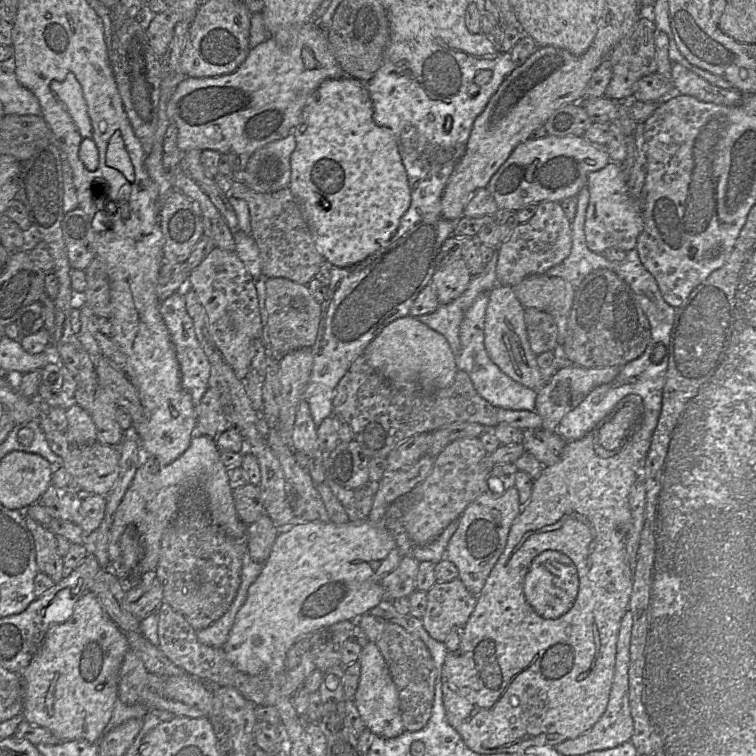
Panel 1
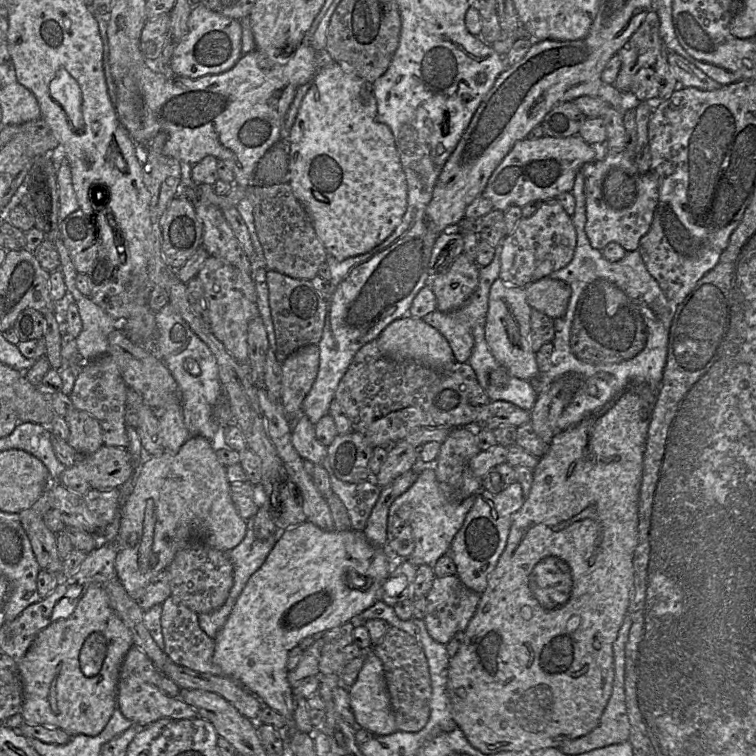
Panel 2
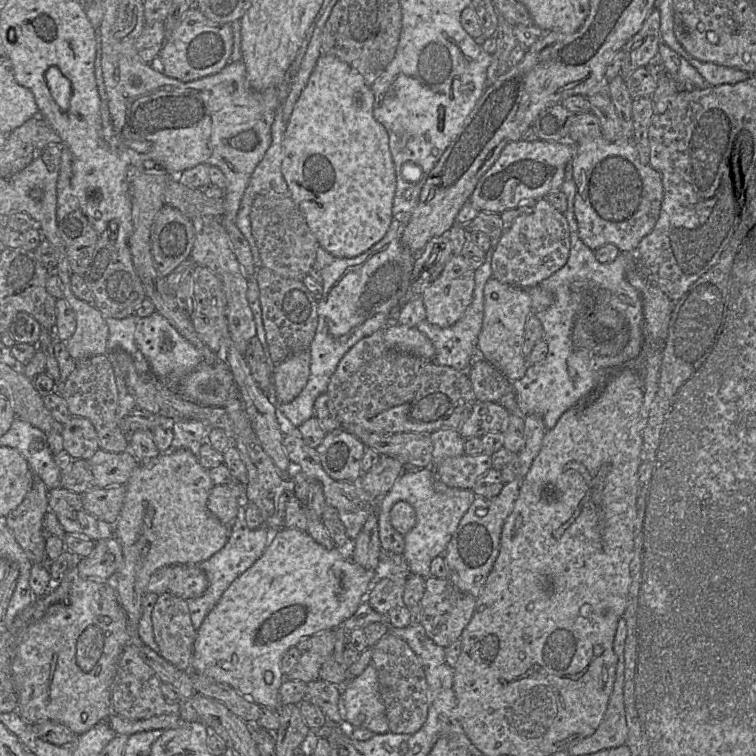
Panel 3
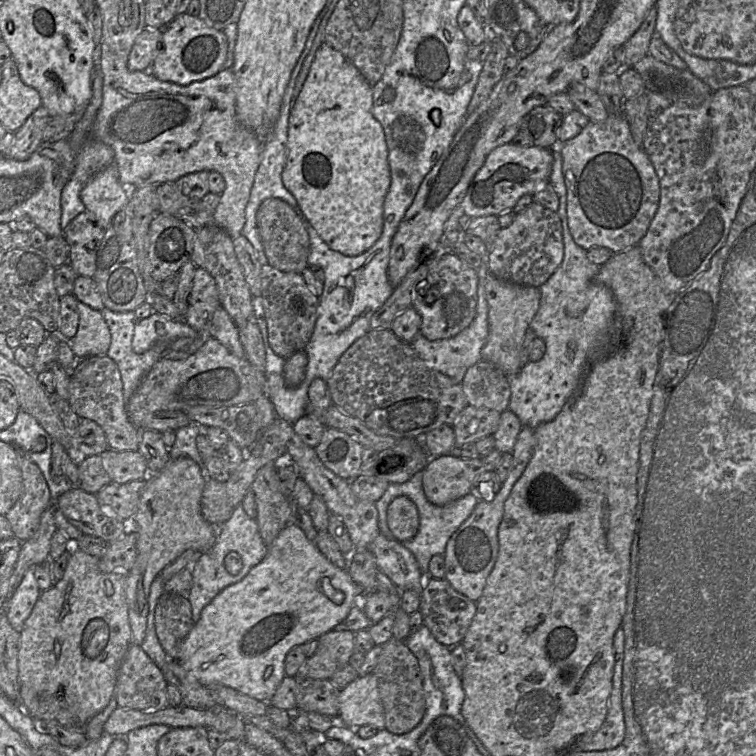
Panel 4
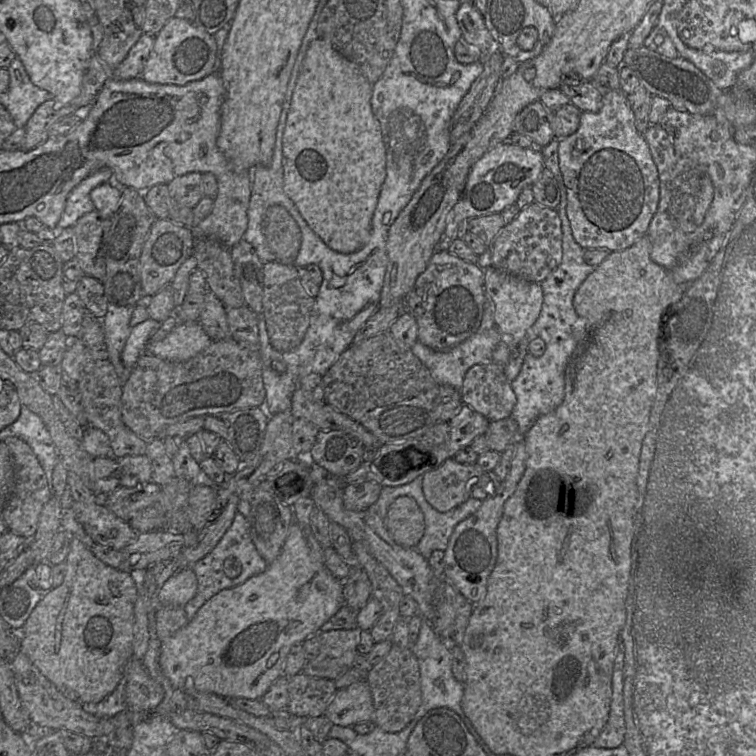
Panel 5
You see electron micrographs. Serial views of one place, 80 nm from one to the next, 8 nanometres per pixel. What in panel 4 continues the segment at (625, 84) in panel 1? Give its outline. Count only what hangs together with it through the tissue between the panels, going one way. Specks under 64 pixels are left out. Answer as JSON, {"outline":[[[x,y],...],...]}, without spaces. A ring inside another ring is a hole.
{"outline":[[[653,6],[647,13],[639,29],[623,45],[624,68],[632,67],[643,57],[648,55],[651,37],[655,32],[657,20],[657,7]]]}

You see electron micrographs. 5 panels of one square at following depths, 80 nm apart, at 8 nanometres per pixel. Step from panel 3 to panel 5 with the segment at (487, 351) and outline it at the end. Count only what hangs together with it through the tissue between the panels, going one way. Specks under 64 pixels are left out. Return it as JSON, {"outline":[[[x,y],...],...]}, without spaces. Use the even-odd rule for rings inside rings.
{"outline":[[[496,267],[484,269],[486,297],[494,304],[494,320],[501,333],[501,341],[493,351],[493,362],[505,367],[513,349],[530,336],[530,329],[537,320],[543,303],[540,283],[530,282]]]}

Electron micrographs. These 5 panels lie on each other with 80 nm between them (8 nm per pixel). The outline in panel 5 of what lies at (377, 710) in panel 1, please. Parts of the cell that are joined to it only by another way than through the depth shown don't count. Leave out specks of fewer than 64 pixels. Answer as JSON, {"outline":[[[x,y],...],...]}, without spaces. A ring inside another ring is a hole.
{"outline":[[[365,679],[343,689],[337,689],[324,716],[334,725],[353,727],[373,720],[373,699]]]}

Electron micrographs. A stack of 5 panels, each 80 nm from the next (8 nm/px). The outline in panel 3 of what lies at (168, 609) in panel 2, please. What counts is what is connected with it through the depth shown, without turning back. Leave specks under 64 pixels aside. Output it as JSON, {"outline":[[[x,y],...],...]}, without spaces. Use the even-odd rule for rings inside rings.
{"outline":[[[170,592],[159,595],[153,611],[153,630],[159,654],[183,671],[192,670],[195,630],[187,600]]]}

